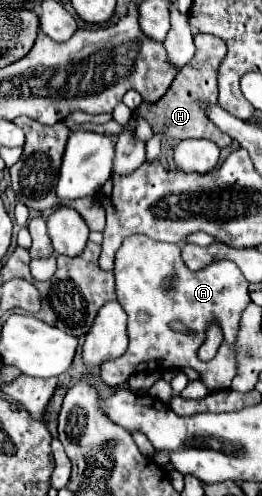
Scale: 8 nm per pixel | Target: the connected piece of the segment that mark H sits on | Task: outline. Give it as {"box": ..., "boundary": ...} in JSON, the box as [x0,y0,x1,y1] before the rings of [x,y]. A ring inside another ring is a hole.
{"box":[129,37,231,147],"boundary":[[[215,37],[213,45],[197,45],[201,51],[195,53],[195,57],[191,59],[189,67],[183,67],[183,71],[177,73],[177,77],[173,79],[167,95],[163,95],[163,99],[159,99],[159,103],[143,103],[137,111],[133,111],[129,127],[135,129],[137,125],[137,117],[149,121],[153,133],[161,133],[163,137],[171,137],[171,139],[209,139],[213,143],[217,143],[219,147],[227,147],[231,143],[231,137],[227,133],[223,133],[207,115],[205,115],[205,105],[217,105],[217,69],[223,63],[223,57],[227,55],[227,45],[223,39]]]}

